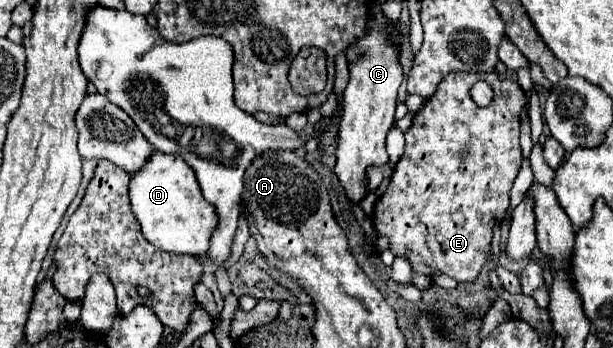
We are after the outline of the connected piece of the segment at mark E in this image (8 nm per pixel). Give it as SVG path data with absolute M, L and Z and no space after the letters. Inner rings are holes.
M452 71L448 73L440 83L438 83L438 89L436 93L426 99L426 103L414 113L414 119L412 119L412 125L410 129L404 133L406 135L406 149L404 149L404 155L400 157L400 161L396 163L394 167L394 173L392 173L392 179L390 179L390 187L388 191L378 199L376 203L376 209L374 209L374 225L376 225L376 231L386 235L390 239L390 251L396 255L396 257L406 257L412 265L412 271L414 273L420 273L420 275L426 275L426 277L434 277L434 275L448 275L456 281L466 281L466 283L472 283L478 275L480 275L480 269L484 267L484 263L490 259L490 245L492 245L492 235L494 235L494 225L496 223L502 223L504 217L506 217L506 209L508 209L508 193L512 189L512 183L520 171L520 163L522 163L522 151L520 151L520 119L522 119L522 113L528 111L528 99L522 91L522 87L516 83L516 81L510 81L510 79L504 79L501 81L496 72L492 73L476 73L476 71ZM476 81L485 81L493 89L494 97L492 103L488 107L478 107L472 97L470 97L470 87L476 83Z

